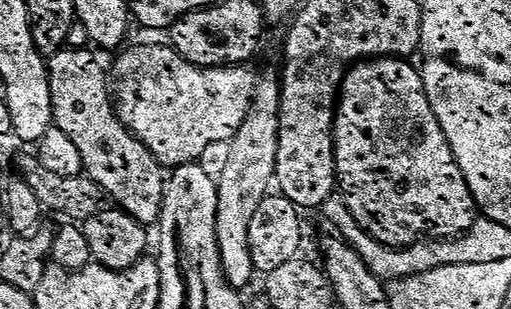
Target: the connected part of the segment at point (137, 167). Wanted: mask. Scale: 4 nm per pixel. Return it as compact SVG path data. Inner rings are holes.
M67 46L48 60L54 124L79 147L85 175L94 180L121 211L147 226L157 225L166 202L167 173L123 124L112 99L111 85L110 88L106 85L106 72L98 61L99 53L74 47Z

